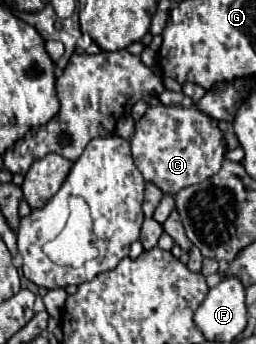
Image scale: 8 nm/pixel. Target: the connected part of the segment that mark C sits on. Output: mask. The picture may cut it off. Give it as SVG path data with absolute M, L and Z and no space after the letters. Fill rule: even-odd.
M152 106L144 118L136 122L136 132L130 140L136 168L146 182L156 184L164 194L176 194L178 190L200 184L220 170L226 154L226 144L220 128L212 118L198 108L182 106Z

